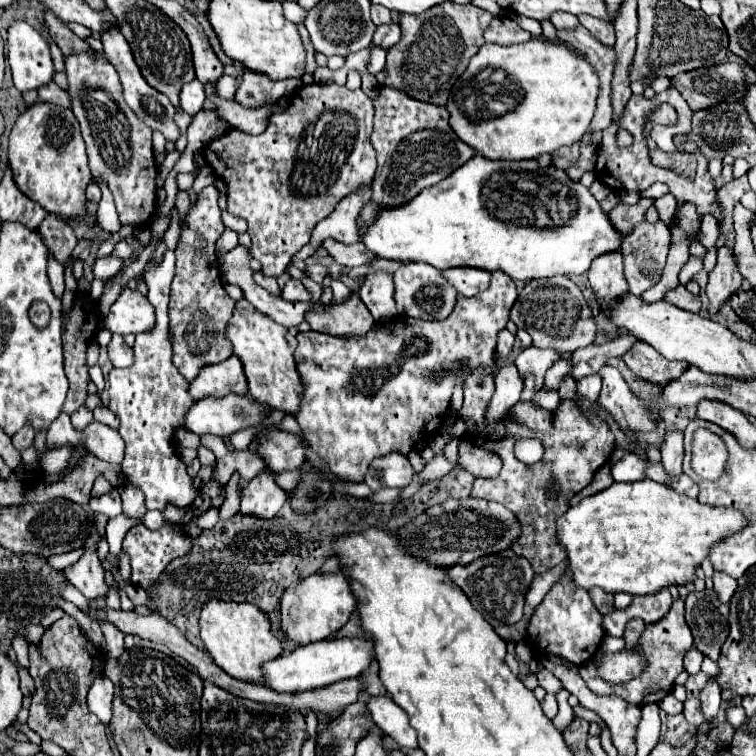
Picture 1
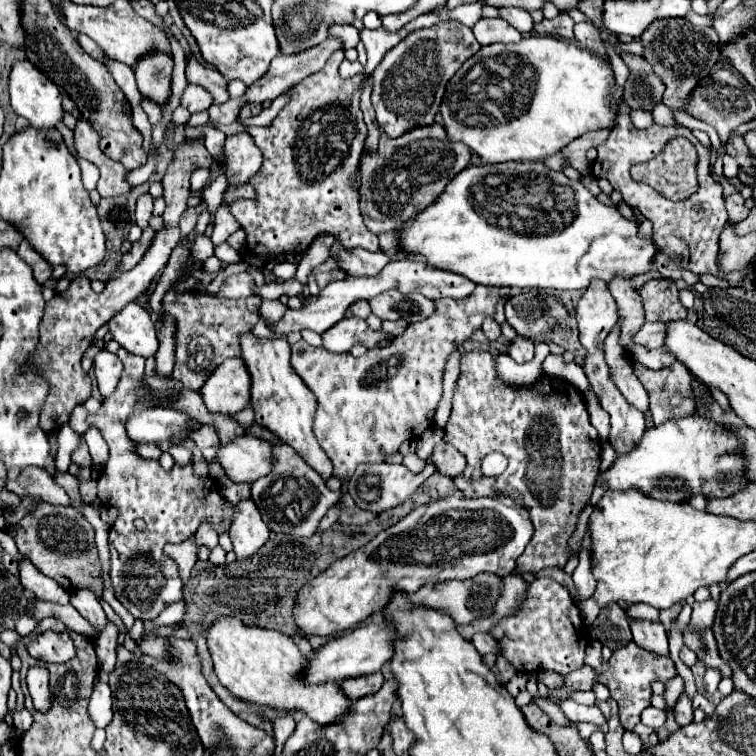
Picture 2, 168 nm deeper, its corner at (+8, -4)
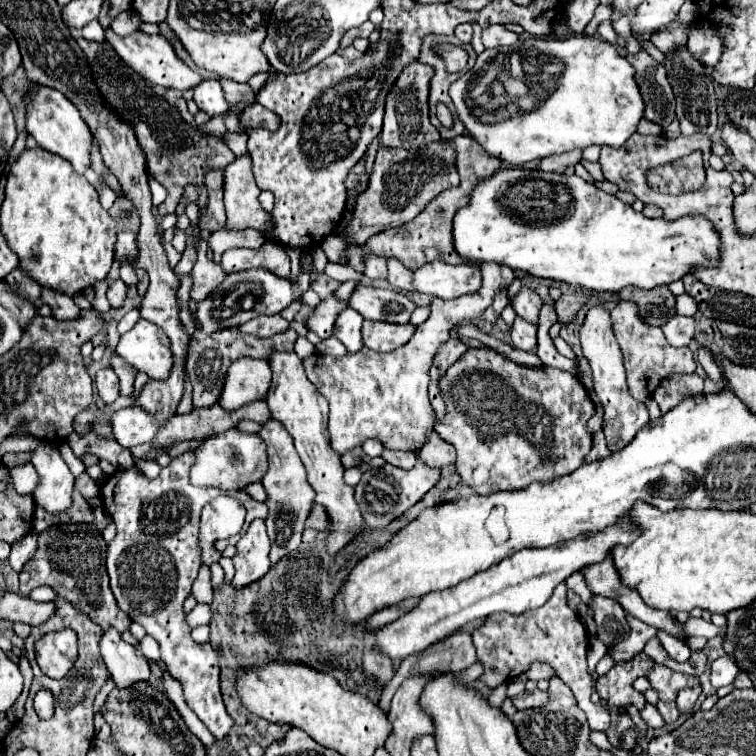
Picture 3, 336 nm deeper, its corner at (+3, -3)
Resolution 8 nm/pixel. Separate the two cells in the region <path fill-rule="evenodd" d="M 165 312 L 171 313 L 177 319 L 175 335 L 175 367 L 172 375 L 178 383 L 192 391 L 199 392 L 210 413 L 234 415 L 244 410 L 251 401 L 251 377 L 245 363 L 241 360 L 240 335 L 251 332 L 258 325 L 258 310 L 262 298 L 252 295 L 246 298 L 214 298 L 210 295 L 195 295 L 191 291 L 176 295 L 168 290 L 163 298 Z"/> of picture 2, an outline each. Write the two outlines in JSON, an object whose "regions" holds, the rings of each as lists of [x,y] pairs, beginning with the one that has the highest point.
{"regions":[[[[168,290],[163,298],[165,312],[177,319],[175,335],[175,367],[172,375],[178,383],[199,392],[208,377],[223,361],[241,357],[240,335],[251,332],[258,325],[258,310],[262,298],[252,295],[246,298],[214,298],[210,295],[195,295],[191,291],[176,295]]],[[[241,357],[223,361],[200,388],[210,413],[234,415],[251,401],[251,377]]]]}

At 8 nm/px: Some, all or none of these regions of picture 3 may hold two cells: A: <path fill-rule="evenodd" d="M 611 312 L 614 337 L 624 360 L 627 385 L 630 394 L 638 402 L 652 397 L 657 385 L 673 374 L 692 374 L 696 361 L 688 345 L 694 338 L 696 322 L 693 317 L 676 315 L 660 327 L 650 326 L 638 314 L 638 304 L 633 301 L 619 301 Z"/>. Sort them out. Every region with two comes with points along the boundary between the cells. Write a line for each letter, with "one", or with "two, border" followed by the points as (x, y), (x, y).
A: two, border (660, 327), (665, 339), (671, 345), (687, 346)

